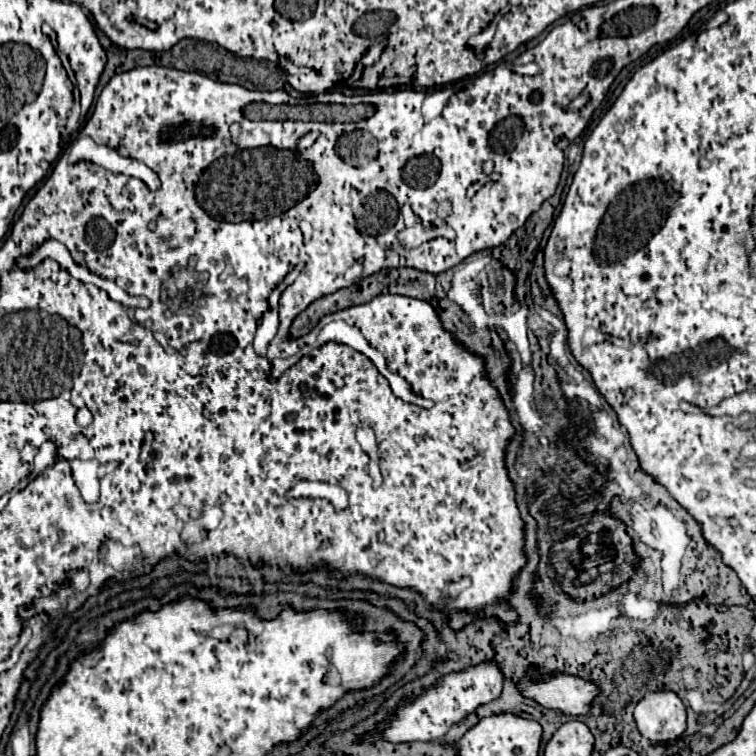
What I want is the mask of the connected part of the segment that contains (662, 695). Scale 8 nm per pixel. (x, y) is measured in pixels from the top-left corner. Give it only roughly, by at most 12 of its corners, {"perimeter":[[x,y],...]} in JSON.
{"perimeter":[[673,691],[647,693],[633,717],[655,743],[685,731],[685,705]]}

